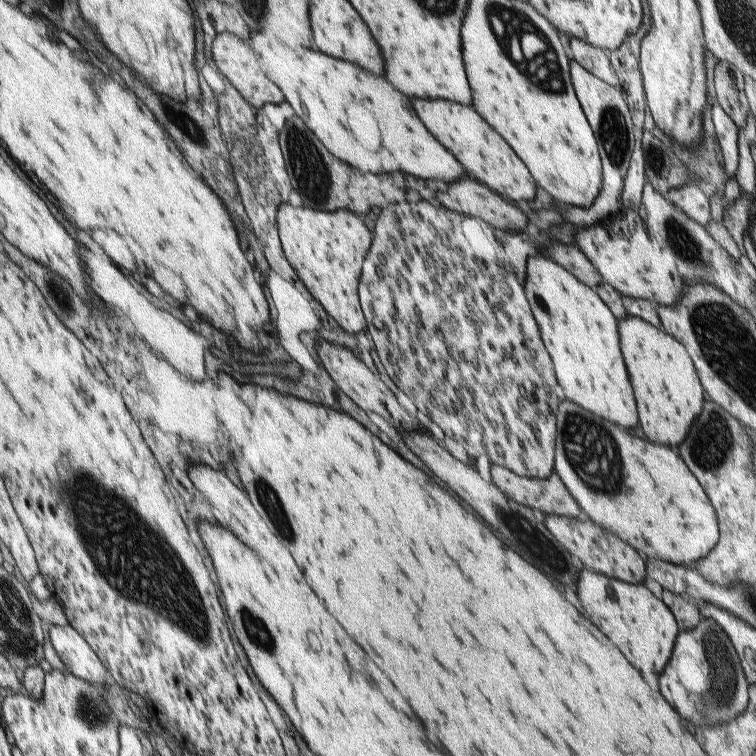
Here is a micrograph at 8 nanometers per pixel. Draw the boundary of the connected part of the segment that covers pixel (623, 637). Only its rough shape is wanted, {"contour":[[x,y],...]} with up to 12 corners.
{"contour":[[582,569],[586,616],[642,674],[664,672],[679,632],[642,584]]}

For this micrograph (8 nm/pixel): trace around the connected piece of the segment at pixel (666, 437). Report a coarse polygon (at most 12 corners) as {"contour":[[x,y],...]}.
{"contour":[[618,322],[640,428],[684,442],[704,404],[690,354],[663,328]]}

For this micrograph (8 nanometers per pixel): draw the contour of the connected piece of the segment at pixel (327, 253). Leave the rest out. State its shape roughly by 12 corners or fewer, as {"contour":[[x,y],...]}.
{"contour":[[281,203],[285,258],[344,331],[372,234],[347,209]]}

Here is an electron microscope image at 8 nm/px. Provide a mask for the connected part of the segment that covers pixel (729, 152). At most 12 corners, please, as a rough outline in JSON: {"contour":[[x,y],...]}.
{"contour":[[710,101],[709,124],[731,179],[738,172],[738,127]]}

